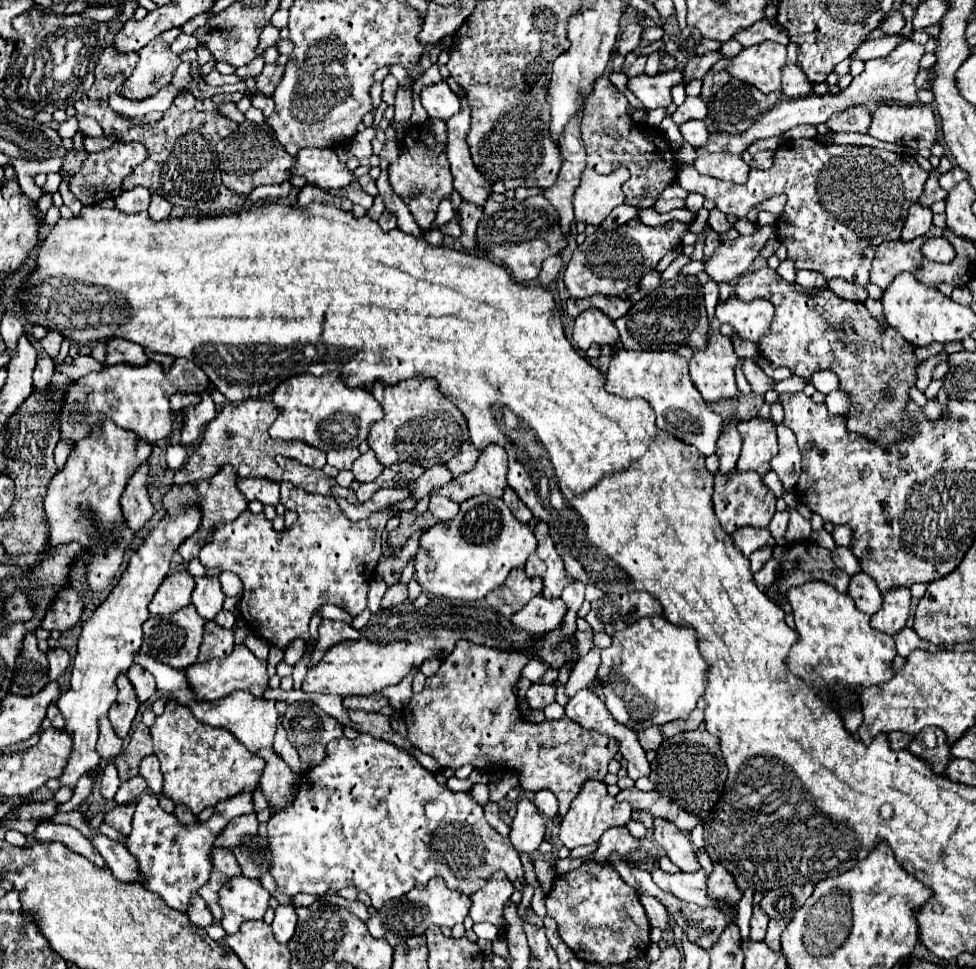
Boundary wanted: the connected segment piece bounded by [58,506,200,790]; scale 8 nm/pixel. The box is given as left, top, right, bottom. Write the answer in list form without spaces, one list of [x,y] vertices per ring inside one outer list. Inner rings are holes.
[[[190,506],[186,512],[178,516],[164,516],[160,524],[146,536],[144,544],[132,554],[126,572],[122,574],[120,582],[114,586],[110,596],[96,608],[90,620],[82,624],[82,634],[78,638],[78,654],[74,658],[72,668],[72,682],[66,692],[62,692],[58,700],[58,708],[64,714],[66,726],[64,730],[72,736],[74,746],[68,758],[68,764],[58,778],[60,786],[76,788],[76,782],[82,776],[96,778],[100,756],[96,752],[98,740],[98,720],[108,714],[110,704],[116,698],[116,676],[126,672],[132,666],[136,652],[142,644],[142,622],[148,620],[148,602],[152,600],[154,592],[166,578],[170,570],[170,558],[178,550],[178,546],[196,532],[200,526],[200,510]]]

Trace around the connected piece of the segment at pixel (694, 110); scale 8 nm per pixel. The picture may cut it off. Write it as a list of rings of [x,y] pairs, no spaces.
[[[686,96],[684,104],[678,106],[678,110],[672,114],[672,120],[678,126],[688,120],[704,120],[704,118],[706,118],[706,102],[700,96],[696,96],[696,98]]]

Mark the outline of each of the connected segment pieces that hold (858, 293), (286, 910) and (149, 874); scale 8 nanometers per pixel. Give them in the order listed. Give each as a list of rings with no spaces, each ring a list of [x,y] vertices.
[[[842,278],[830,280],[830,282],[828,282],[828,288],[830,288],[832,292],[836,292],[836,294],[838,294],[840,298],[844,298],[844,300],[860,300],[860,302],[864,302],[864,300],[868,298],[866,288],[856,286],[856,284],[850,284],[850,282],[842,280]]]
[[[292,904],[278,906],[274,922],[272,922],[272,930],[274,930],[276,940],[280,944],[286,944],[292,938],[294,928],[296,928],[296,910],[294,910],[294,906]]]
[[[144,792],[136,802],[132,832],[126,838],[126,850],[138,862],[138,876],[142,886],[150,892],[160,894],[164,902],[174,910],[186,912],[192,896],[198,896],[198,890],[212,876],[214,868],[210,852],[214,848],[216,838],[220,836],[224,826],[228,826],[230,820],[250,812],[254,812],[252,794],[242,794],[240,798],[228,798],[228,802],[218,802],[216,814],[210,820],[184,826],[174,814],[168,814],[160,808],[158,798],[154,794]]]

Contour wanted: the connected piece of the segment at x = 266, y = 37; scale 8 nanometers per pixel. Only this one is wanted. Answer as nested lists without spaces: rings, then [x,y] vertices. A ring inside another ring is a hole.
[[[268,24],[268,28],[264,28],[262,34],[260,34],[260,42],[258,42],[256,54],[262,56],[266,48],[270,48],[270,46],[274,46],[274,44],[278,42],[278,38],[280,38],[280,36],[278,36],[278,30],[276,30],[272,24]]]

